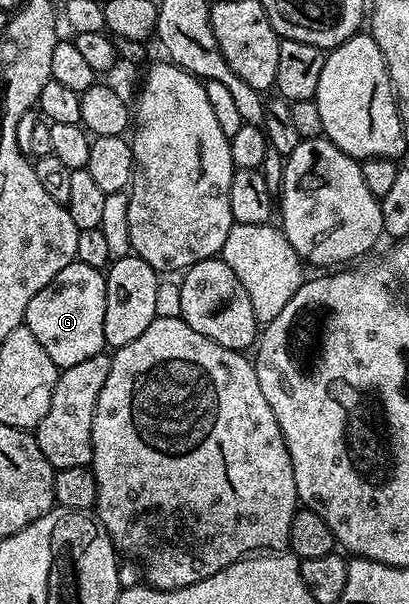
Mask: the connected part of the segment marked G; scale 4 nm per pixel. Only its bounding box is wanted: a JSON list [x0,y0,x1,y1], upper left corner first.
[23,262,106,370]

